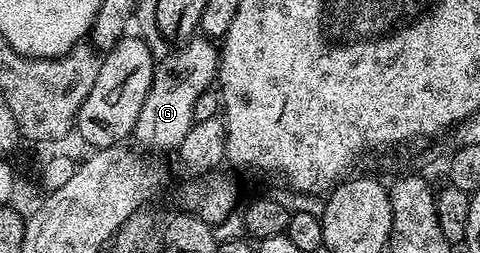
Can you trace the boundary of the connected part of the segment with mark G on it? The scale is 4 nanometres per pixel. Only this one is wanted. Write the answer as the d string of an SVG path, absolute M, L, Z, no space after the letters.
M194 36L178 50L181 50L178 54L170 52L156 63L147 100L143 100L143 108L139 112L139 120L132 133L132 137L137 138L138 147L176 151L183 136L187 136L195 121L193 116L195 100L199 100L199 96L203 96L214 85L219 50L210 39Z

